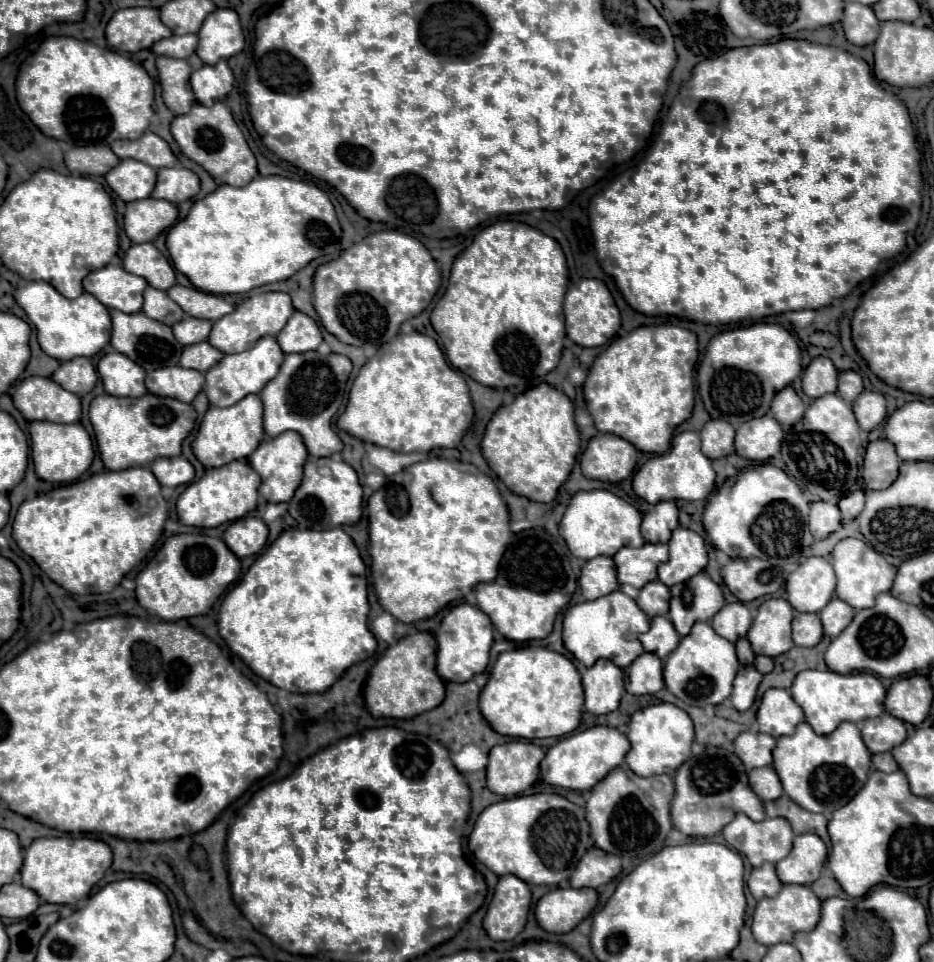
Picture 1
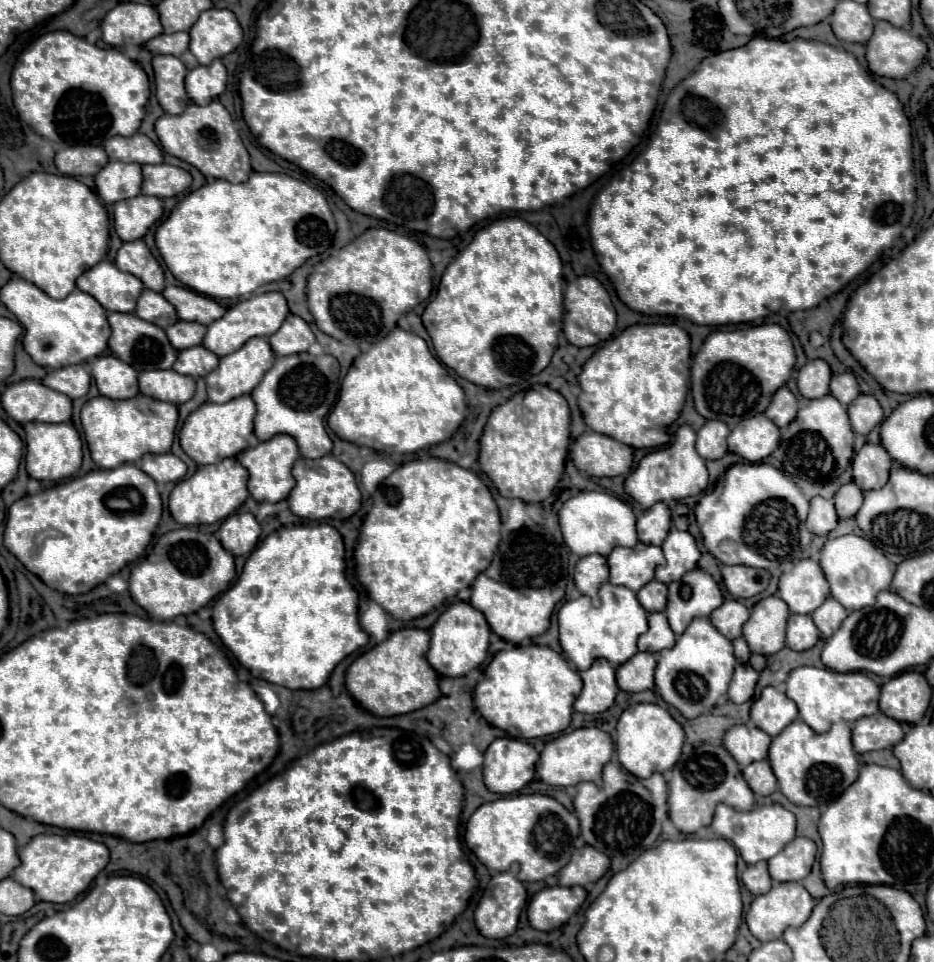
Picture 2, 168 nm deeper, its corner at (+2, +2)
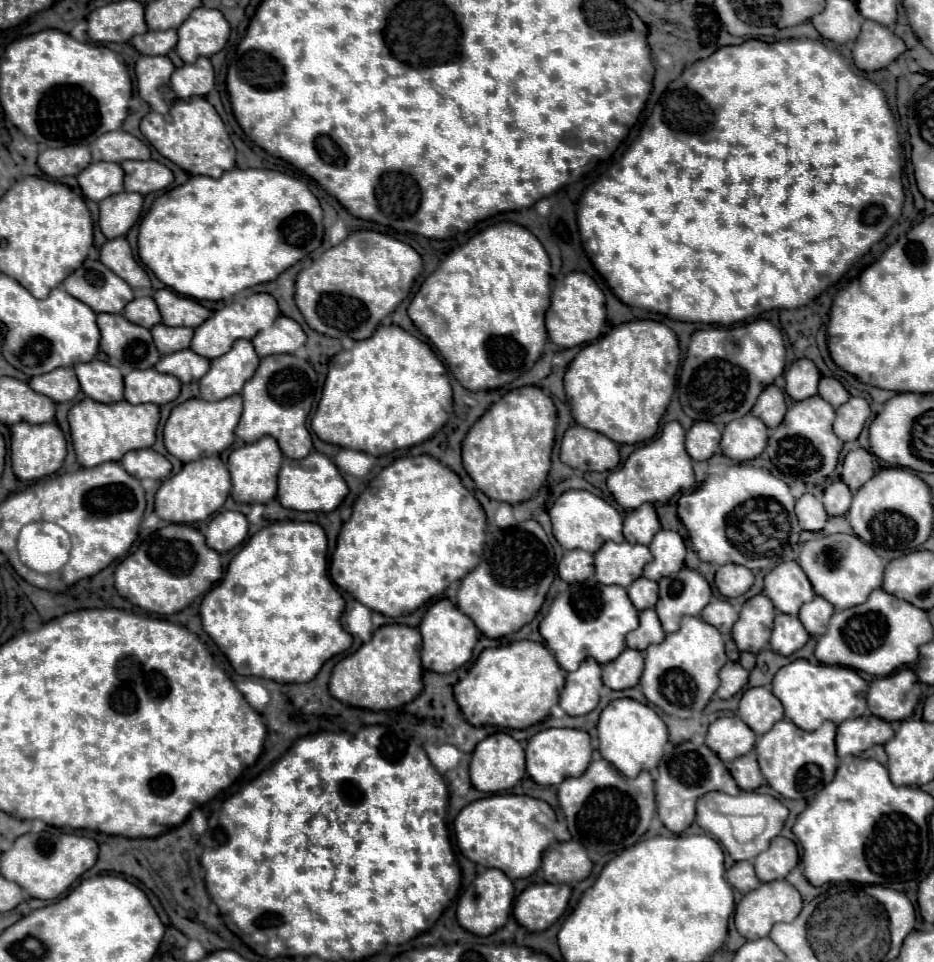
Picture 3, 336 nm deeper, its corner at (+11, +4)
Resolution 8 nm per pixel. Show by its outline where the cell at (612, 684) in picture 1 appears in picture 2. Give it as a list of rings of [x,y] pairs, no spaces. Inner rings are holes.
[[[596,659],[590,669],[580,671],[584,681],[582,693],[574,701],[576,713],[602,713],[612,707],[618,693],[614,667],[606,659]]]

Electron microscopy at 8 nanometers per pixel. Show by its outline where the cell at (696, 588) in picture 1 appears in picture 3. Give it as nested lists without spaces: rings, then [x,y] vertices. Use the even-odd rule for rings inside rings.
[[[693,569],[681,571],[659,581],[659,601],[655,605],[665,633],[679,629],[683,615],[699,615],[711,599],[707,579]]]

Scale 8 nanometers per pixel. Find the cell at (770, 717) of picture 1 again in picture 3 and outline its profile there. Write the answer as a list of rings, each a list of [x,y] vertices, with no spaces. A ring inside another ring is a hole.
[[[753,687],[743,693],[737,715],[753,729],[753,733],[763,735],[783,719],[783,705],[767,687]]]

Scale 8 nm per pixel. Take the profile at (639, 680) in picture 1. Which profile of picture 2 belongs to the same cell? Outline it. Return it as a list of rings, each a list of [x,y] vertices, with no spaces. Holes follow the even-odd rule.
[[[636,653],[616,669],[616,683],[626,693],[654,689],[656,659],[652,653]]]

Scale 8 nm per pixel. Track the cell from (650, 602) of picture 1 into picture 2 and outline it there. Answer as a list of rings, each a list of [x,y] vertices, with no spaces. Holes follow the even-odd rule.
[[[650,581],[646,583],[640,591],[638,591],[638,601],[642,603],[642,607],[650,613],[654,611],[664,611],[666,609],[666,595],[668,589],[664,583],[660,581]]]

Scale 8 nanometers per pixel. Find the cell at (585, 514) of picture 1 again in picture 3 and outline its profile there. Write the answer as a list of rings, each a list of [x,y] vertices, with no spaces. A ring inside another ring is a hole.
[[[581,489],[565,491],[553,503],[553,507],[549,509],[549,515],[551,515],[551,523],[553,523],[553,535],[559,541],[559,545],[567,551],[585,549],[587,553],[597,553],[597,549],[605,541],[625,541],[625,537],[621,533],[623,517],[619,515],[619,511],[589,491],[581,491]]]

